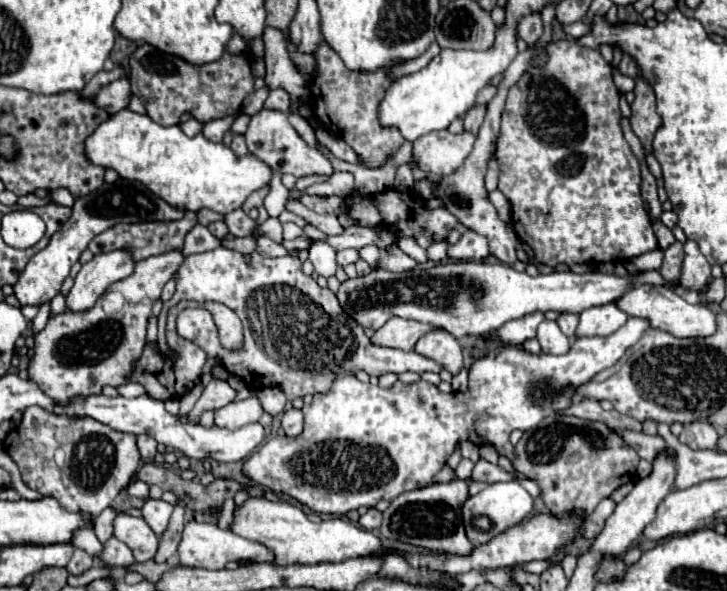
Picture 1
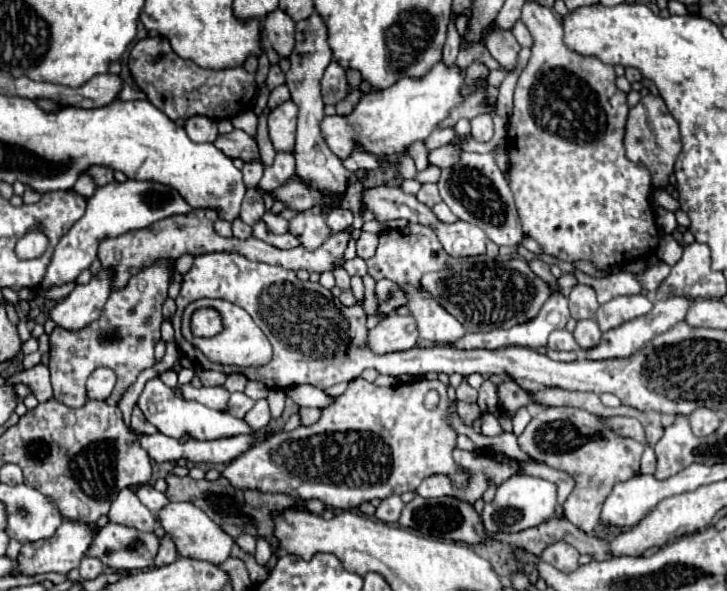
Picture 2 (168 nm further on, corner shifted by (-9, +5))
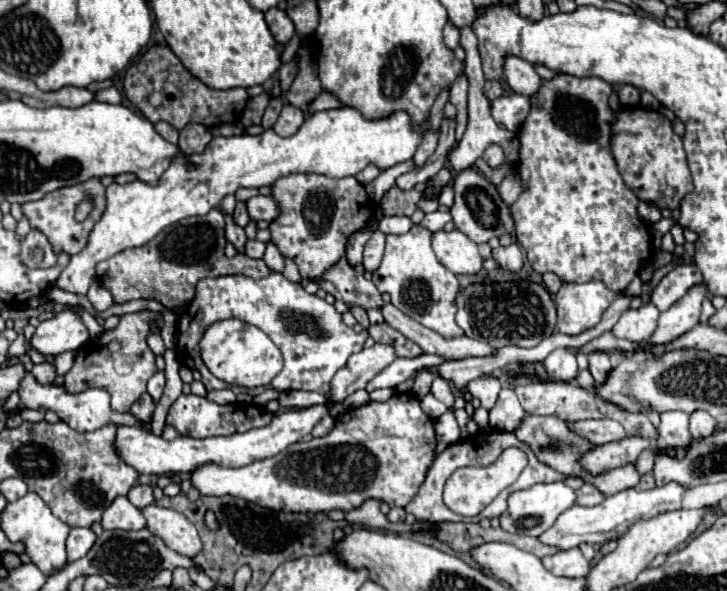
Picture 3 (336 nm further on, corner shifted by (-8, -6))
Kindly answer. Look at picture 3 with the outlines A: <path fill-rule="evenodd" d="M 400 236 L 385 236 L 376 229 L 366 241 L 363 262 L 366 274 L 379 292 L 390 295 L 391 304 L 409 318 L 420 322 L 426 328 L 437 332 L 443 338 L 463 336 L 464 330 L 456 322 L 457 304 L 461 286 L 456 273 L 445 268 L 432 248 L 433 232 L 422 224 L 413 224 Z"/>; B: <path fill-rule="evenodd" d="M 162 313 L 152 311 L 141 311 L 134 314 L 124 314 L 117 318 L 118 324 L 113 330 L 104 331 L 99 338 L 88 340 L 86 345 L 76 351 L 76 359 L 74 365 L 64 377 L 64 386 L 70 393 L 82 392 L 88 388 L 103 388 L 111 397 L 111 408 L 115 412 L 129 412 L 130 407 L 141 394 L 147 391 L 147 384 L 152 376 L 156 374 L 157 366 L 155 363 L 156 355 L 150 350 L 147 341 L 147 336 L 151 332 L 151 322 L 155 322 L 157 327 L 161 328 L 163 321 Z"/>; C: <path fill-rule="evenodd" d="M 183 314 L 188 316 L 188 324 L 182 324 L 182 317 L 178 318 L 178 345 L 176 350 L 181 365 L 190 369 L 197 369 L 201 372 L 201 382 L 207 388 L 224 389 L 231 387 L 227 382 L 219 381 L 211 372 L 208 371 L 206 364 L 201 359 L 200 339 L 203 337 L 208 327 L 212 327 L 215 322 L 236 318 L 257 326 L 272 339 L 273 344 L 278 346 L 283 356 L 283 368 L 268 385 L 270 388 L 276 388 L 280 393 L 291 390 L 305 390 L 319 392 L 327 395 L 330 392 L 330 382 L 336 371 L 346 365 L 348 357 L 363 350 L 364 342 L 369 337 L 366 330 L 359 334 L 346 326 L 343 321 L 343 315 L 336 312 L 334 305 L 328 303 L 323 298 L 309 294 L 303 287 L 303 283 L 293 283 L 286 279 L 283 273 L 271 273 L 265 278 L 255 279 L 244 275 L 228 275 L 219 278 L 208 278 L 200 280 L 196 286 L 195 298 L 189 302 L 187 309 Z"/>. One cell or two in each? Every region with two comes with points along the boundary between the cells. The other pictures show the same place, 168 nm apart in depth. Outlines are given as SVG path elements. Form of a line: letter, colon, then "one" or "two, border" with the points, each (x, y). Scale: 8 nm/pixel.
A: two, border (385, 236), (384, 250), (379, 265), (369, 275)
B: one
C: one

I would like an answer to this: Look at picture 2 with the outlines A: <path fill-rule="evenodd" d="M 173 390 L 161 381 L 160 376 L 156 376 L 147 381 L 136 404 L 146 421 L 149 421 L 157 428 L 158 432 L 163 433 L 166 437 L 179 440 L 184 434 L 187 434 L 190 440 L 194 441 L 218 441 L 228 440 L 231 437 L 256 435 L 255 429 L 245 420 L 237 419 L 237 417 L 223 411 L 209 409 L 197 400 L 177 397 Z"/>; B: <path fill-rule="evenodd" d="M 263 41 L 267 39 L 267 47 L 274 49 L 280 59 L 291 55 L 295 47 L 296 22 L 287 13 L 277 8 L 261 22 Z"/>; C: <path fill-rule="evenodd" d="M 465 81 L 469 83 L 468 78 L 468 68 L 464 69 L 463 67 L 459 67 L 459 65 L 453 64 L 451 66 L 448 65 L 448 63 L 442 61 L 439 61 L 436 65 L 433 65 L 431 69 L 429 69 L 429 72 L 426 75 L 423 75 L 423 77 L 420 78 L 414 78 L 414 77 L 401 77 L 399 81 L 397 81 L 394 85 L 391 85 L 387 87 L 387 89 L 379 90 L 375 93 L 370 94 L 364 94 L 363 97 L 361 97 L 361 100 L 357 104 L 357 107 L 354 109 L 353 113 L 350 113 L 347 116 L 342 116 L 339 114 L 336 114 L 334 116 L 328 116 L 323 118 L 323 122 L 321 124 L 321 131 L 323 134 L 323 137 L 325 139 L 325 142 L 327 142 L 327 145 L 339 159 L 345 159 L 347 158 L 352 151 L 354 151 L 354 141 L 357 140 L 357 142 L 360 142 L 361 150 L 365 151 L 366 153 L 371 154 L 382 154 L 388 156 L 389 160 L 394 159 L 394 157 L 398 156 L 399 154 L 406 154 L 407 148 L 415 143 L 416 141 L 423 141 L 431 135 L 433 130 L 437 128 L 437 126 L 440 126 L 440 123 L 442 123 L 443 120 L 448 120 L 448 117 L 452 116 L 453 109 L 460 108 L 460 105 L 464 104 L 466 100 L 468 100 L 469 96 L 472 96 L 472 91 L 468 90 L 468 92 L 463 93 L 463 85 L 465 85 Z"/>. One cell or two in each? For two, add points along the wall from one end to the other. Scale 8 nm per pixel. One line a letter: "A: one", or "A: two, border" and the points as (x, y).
A: one
B: one
C: one

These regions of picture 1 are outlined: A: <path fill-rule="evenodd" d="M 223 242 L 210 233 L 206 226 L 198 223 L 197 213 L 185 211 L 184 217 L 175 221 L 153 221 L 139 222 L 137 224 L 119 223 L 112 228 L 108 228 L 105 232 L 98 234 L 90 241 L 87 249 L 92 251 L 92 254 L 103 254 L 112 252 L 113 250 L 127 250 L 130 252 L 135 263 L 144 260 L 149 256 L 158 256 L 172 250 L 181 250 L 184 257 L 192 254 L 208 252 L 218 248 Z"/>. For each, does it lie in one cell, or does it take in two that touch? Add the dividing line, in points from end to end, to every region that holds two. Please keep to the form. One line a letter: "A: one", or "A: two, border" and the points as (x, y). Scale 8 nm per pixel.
A: two, border (198, 224), (184, 237), (181, 249)

